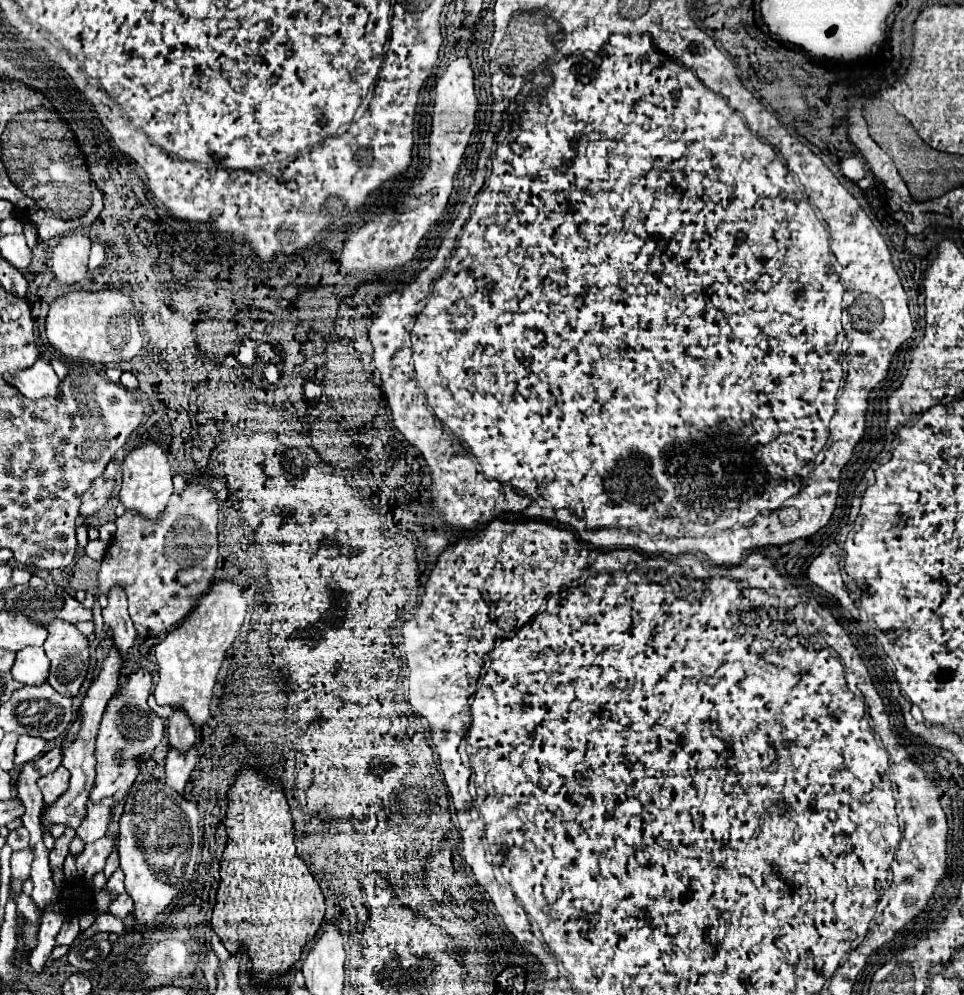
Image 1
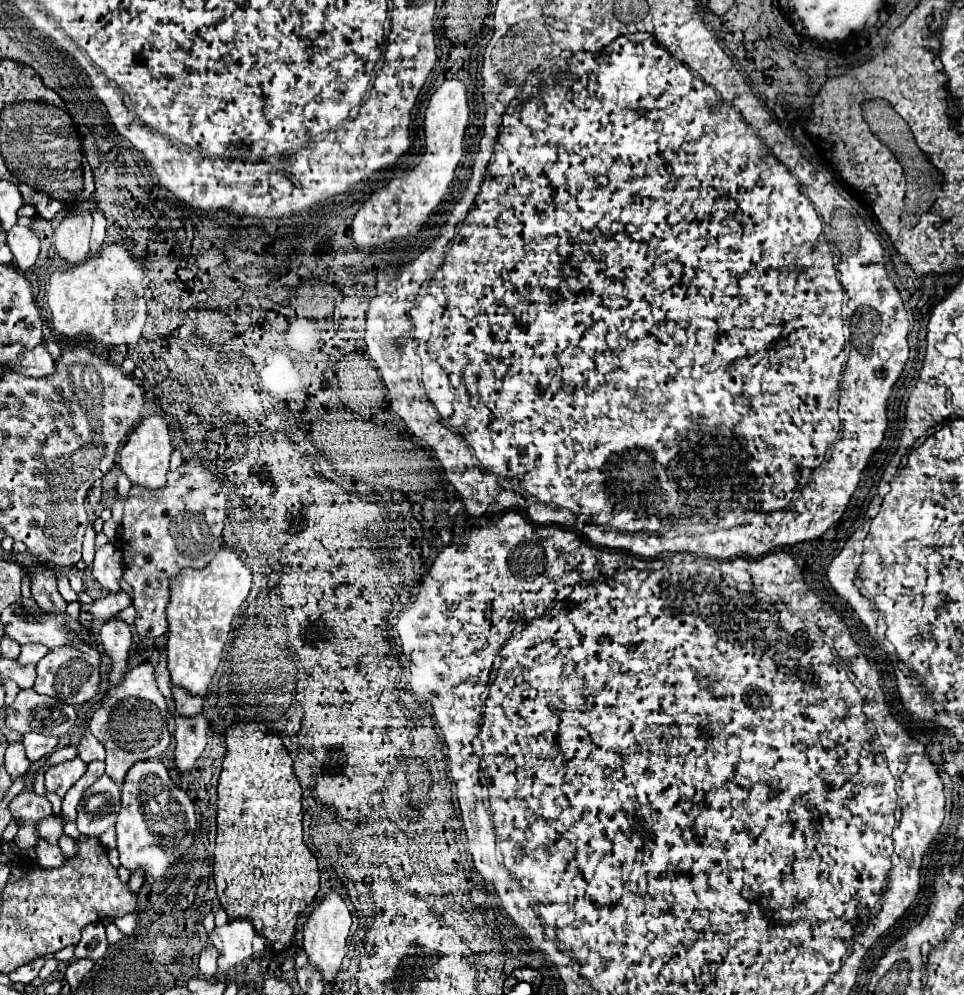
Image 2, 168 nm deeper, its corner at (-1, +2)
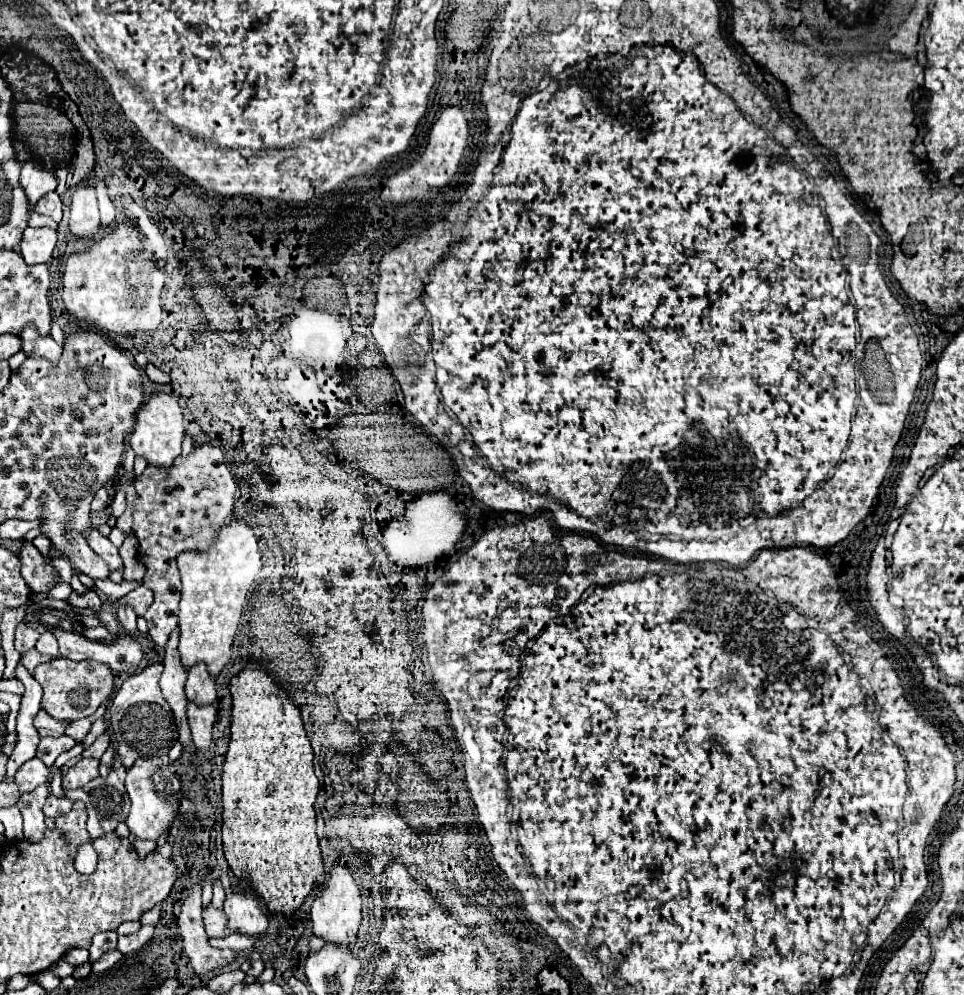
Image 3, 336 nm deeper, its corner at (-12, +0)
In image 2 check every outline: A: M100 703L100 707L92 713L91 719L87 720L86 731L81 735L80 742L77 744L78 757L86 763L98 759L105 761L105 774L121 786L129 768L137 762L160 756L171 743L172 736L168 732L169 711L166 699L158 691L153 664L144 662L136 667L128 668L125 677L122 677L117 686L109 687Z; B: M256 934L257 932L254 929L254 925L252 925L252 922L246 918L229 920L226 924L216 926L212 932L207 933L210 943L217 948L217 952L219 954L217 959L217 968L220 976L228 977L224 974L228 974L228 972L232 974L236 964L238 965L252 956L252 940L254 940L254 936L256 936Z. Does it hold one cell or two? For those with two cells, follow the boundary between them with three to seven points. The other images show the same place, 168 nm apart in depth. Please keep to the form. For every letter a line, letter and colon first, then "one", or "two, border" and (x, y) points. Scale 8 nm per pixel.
A: two, border (86, 730), (104, 748), (105, 760)
B: one

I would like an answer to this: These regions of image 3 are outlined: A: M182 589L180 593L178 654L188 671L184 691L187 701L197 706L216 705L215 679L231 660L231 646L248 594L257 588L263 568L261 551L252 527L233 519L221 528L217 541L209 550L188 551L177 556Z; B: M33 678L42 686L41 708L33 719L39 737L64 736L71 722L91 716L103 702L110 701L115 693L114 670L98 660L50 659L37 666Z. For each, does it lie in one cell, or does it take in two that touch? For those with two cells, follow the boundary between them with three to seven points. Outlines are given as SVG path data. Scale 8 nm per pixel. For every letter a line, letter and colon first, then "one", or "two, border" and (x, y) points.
A: two, border (188, 671), (194, 665), (201, 663), (205, 666), (206, 672), (213, 678)
B: two, border (41, 707), (54, 717), (65, 719), (69, 723)

